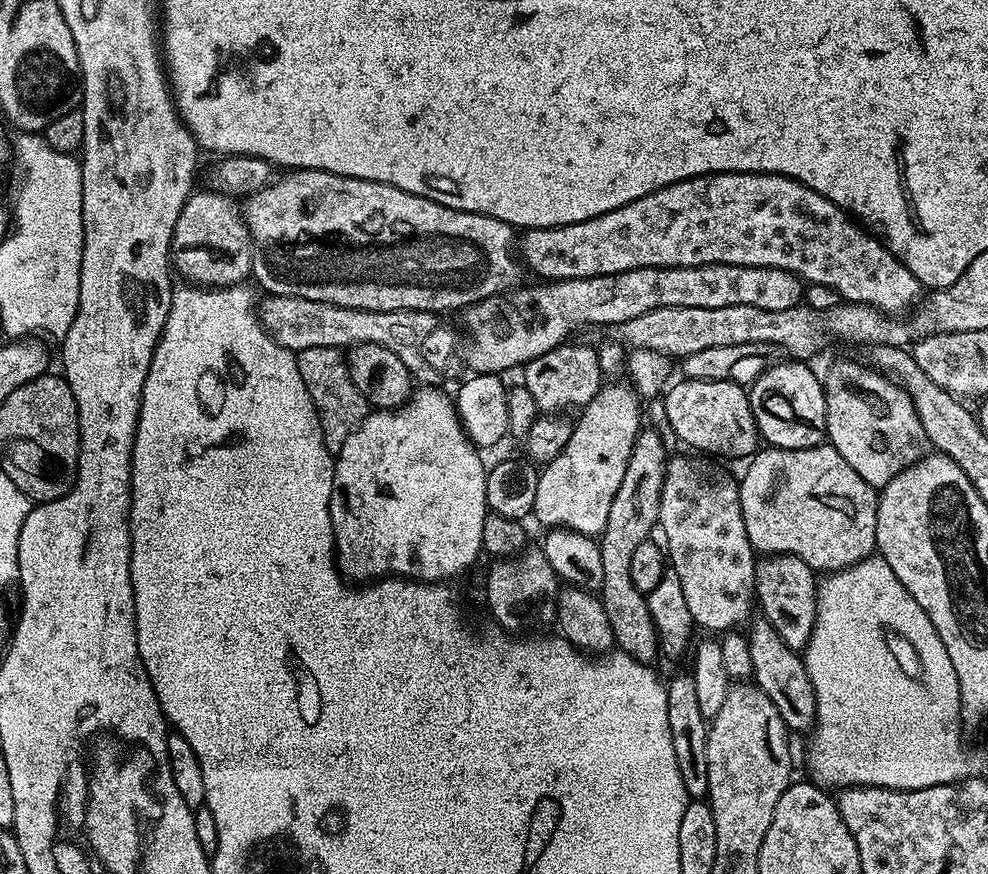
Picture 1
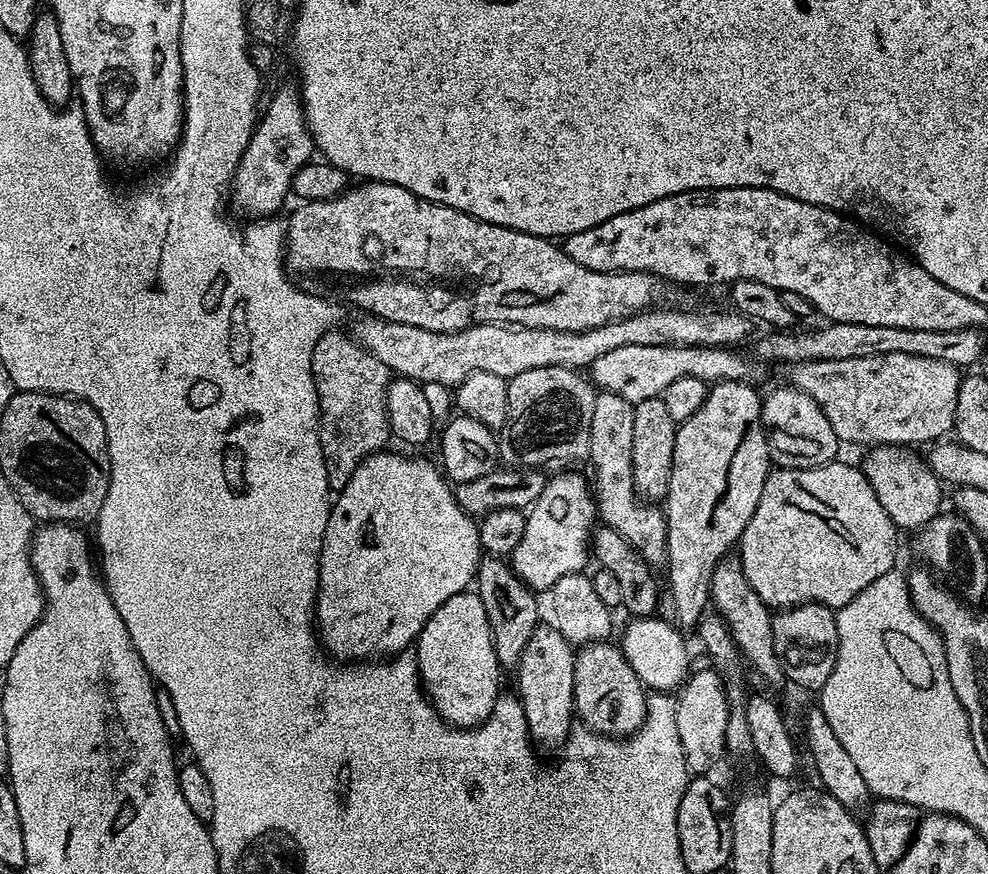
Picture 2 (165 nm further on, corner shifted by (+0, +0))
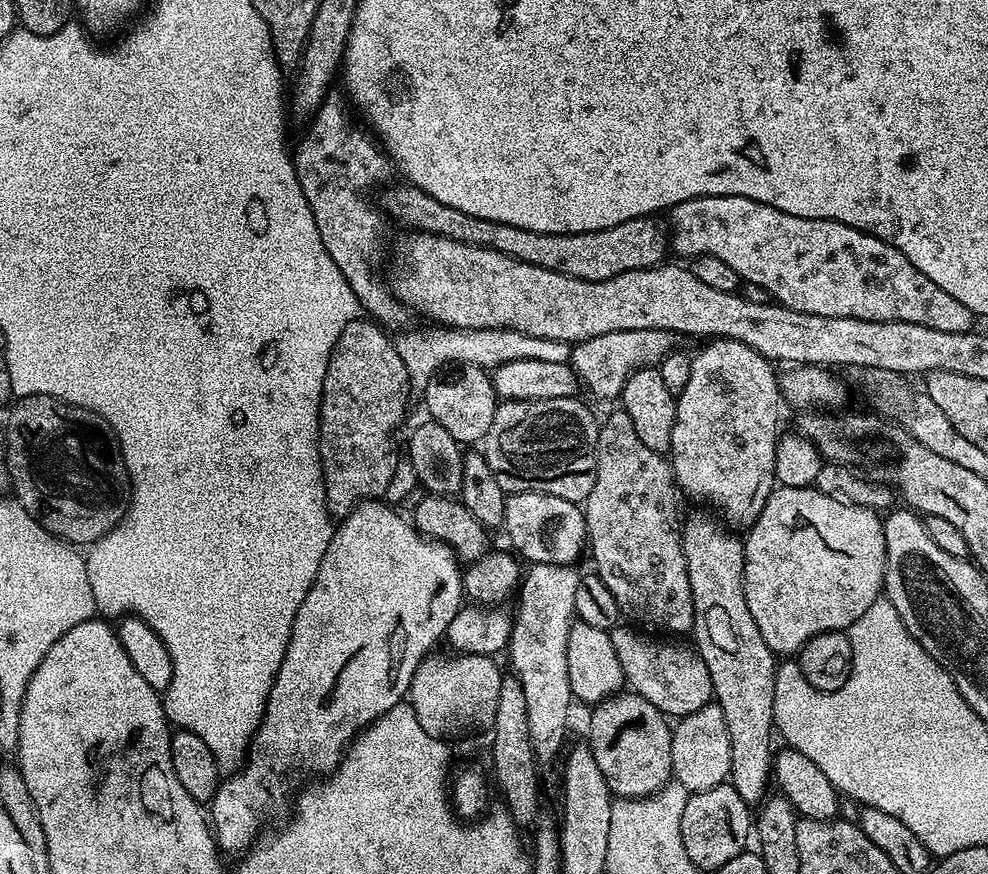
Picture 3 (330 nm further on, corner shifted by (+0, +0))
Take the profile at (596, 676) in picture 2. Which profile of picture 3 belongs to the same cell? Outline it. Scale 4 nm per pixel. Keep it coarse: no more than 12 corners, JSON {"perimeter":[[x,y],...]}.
{"perimeter":[[631,690],[595,705],[586,743],[613,797],[672,776],[669,717]]}

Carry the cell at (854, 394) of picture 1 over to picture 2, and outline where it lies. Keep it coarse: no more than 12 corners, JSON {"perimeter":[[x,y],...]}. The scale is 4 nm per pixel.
{"perimeter":[[899,444],[867,449],[862,471],[897,529],[941,515],[942,481]]}

